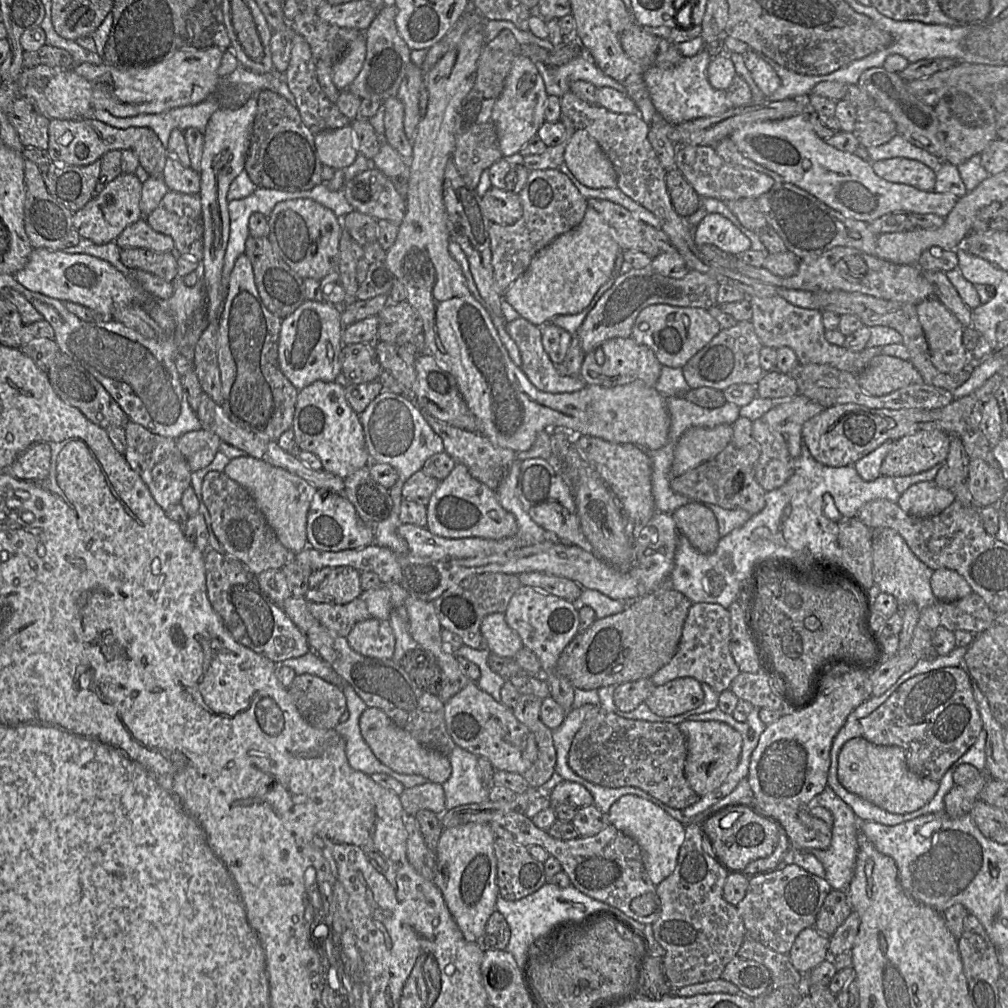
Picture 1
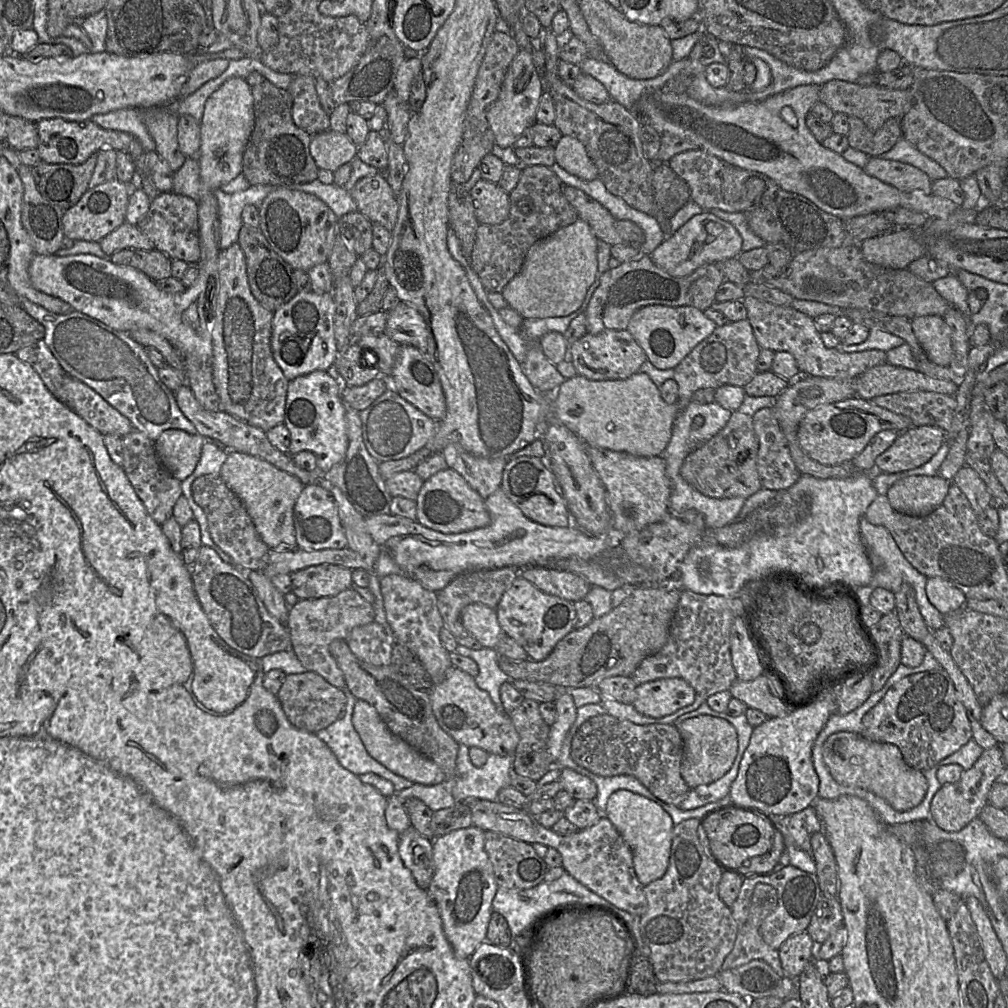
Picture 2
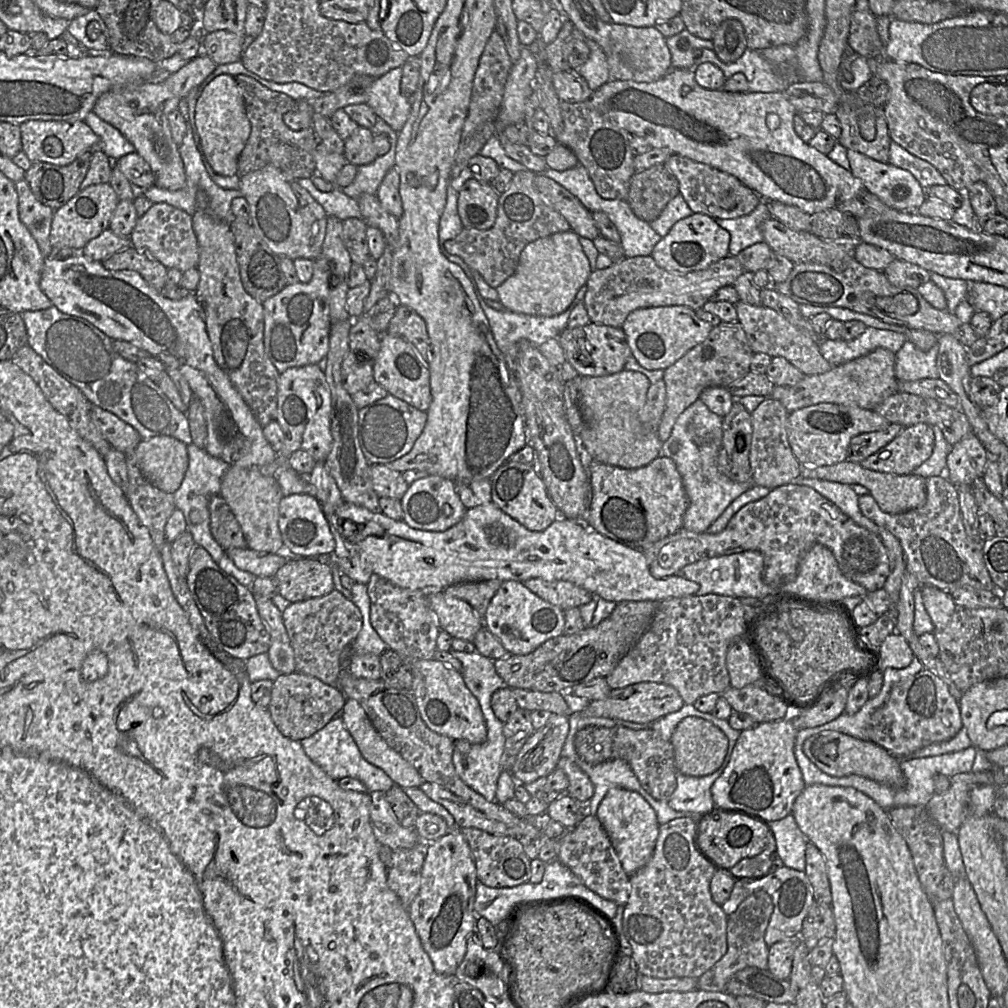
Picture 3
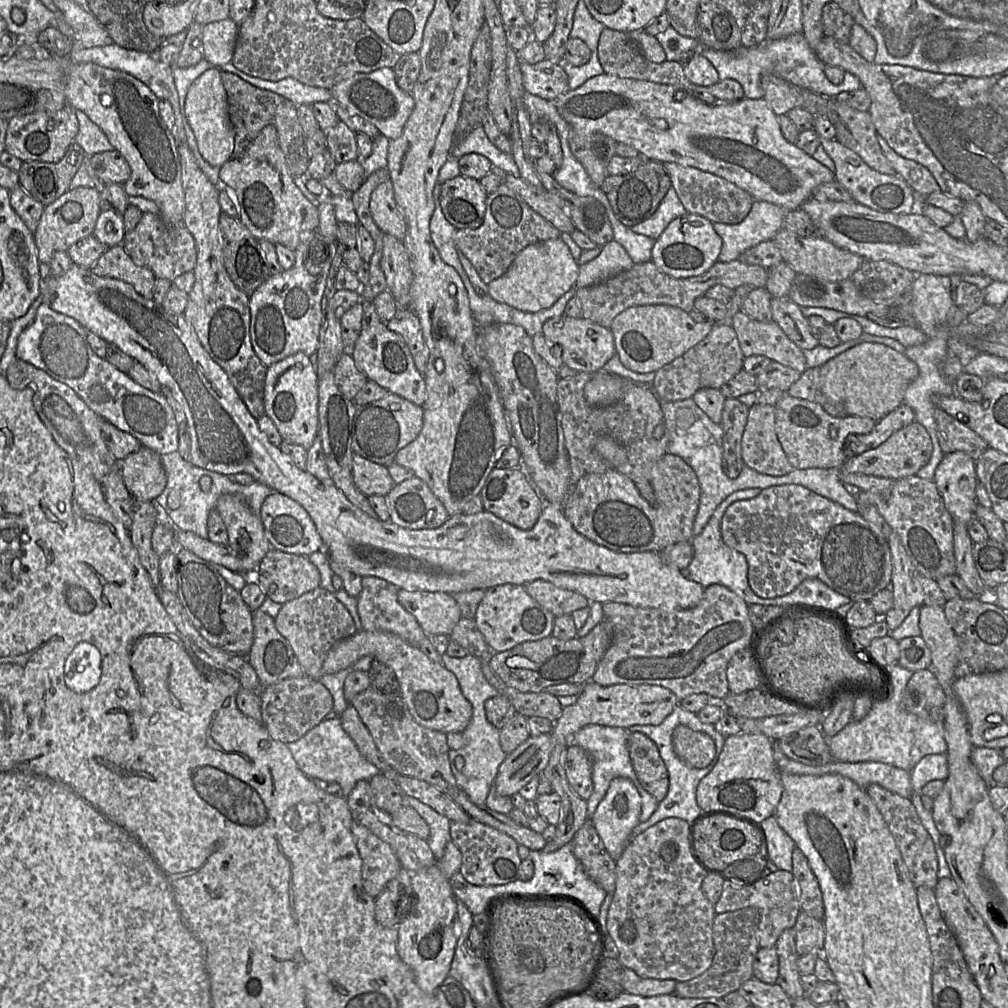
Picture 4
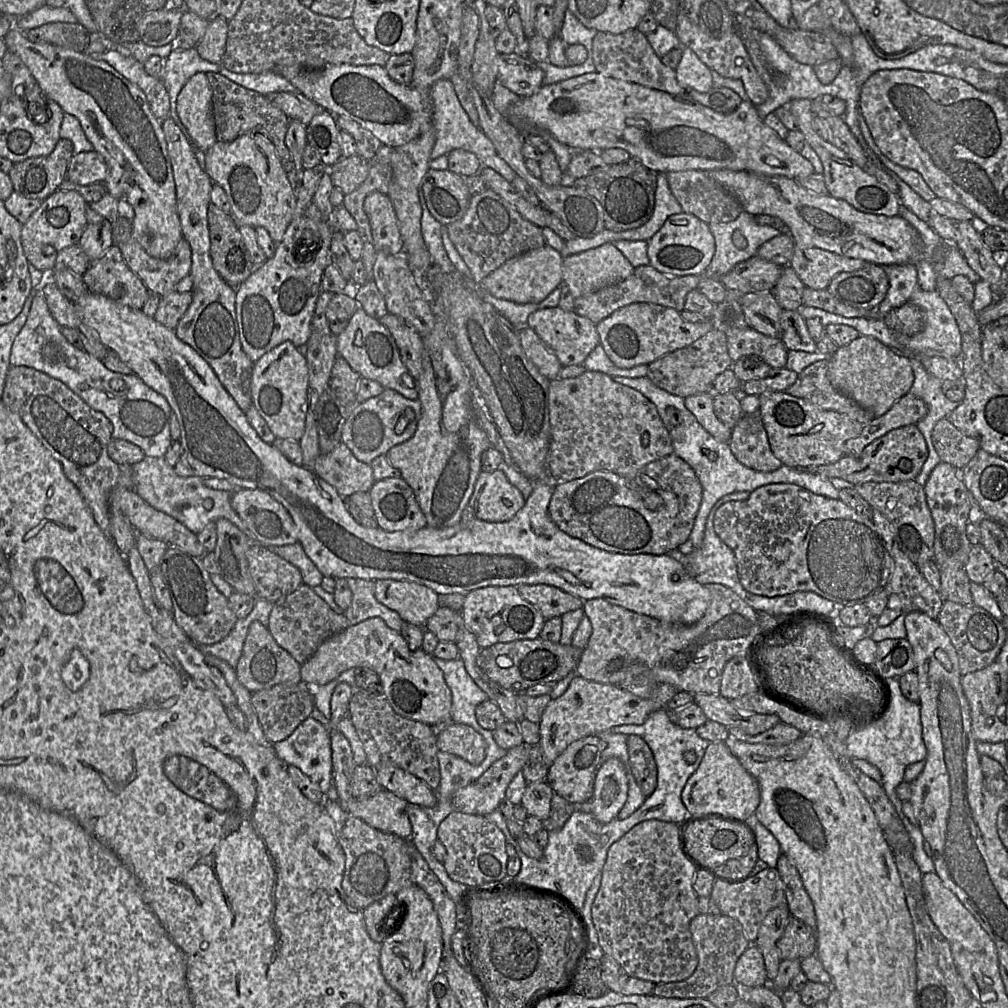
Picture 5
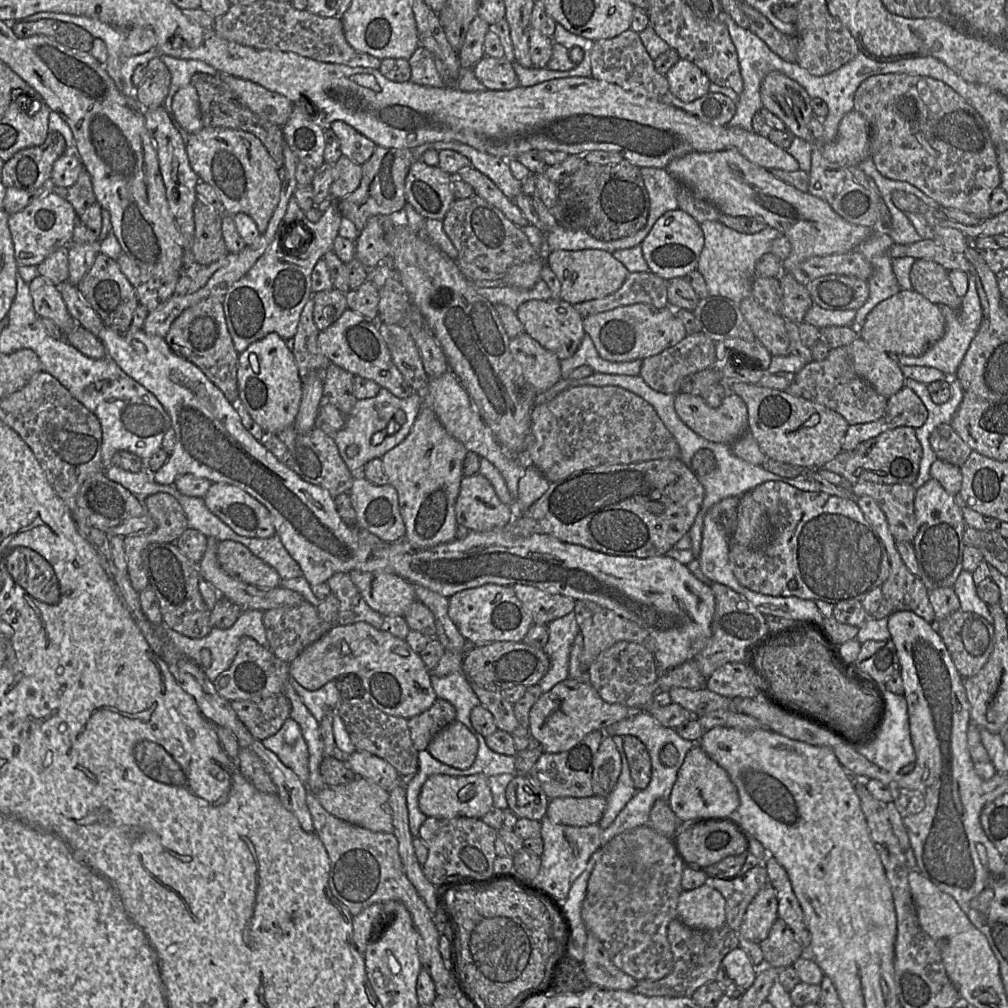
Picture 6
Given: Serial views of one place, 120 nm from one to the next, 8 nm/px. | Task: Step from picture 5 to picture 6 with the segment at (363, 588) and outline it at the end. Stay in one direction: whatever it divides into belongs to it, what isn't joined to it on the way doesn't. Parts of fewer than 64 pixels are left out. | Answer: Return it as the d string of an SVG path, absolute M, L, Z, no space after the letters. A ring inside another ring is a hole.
M338 572L326 582L339 600L339 609L335 624L348 625L356 622L367 622L380 628L384 615L373 610L363 599L358 588L351 580L349 573Z

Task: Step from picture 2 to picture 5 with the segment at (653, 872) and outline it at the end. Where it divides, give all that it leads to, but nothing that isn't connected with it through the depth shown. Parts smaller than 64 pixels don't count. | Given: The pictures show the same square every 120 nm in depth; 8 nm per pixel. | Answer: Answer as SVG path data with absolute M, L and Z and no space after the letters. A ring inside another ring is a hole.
M609 758L599 767L593 789L592 815L600 823L615 819L628 795L628 780L623 763Z

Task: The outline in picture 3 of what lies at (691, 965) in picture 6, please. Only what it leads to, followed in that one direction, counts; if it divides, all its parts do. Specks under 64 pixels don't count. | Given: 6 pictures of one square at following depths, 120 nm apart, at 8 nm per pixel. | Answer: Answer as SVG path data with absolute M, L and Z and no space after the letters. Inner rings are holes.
M754 891L743 900L727 918L727 951L723 957L697 979L697 989L711 992L724 992L730 978L746 967L768 969L769 947L764 935L773 911L773 898L760 897Z

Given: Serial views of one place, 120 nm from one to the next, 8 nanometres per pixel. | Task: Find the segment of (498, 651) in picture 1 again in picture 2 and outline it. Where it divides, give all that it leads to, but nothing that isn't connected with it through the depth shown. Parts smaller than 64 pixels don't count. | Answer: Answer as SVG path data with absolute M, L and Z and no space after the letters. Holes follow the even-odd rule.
M480 603L467 605L461 612L461 621L465 629L485 648L496 648L500 638L505 635L497 619L496 608Z

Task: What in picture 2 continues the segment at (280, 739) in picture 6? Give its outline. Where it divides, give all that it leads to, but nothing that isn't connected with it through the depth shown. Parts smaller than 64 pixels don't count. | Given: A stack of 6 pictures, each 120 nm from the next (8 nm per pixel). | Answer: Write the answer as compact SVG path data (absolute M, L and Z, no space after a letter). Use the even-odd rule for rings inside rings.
M346 686L343 691L346 695L344 715L315 733L316 736L327 744L339 763L351 773L357 776L365 773L376 774L390 781L396 792L412 787L413 782L391 772L369 755L352 724L352 714L358 699Z

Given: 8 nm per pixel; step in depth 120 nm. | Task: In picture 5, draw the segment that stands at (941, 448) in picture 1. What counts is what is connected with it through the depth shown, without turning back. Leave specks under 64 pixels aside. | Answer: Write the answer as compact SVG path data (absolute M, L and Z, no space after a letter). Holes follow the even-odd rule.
M908 425L892 430L867 445L859 457L844 455L840 460L828 465L808 468L794 468L819 474L829 479L840 478L853 484L865 482L905 482L914 480L921 472L928 458L928 448L917 425Z

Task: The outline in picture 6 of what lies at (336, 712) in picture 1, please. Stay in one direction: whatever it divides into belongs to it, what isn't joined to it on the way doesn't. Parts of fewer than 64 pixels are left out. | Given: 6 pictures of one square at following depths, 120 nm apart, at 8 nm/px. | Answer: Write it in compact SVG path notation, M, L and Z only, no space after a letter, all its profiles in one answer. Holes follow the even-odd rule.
M284 693L261 700L232 701L231 707L253 738L260 741L276 734L291 712L291 703Z

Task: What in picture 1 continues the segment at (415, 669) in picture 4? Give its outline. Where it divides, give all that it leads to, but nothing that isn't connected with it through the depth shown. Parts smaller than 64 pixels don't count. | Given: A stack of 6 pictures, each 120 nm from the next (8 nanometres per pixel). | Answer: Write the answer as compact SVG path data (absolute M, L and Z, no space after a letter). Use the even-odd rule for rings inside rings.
M470 682L445 702L445 723L457 746L488 759L495 770L522 775L537 758L538 748L534 734L515 717L513 709L496 701L481 690L476 682Z

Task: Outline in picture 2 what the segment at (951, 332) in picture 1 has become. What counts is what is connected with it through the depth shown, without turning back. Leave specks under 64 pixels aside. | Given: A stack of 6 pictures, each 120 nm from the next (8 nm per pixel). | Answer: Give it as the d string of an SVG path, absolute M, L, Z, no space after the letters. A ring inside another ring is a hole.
M927 315L912 320L913 332L930 361L949 367L953 356L950 328L944 317Z

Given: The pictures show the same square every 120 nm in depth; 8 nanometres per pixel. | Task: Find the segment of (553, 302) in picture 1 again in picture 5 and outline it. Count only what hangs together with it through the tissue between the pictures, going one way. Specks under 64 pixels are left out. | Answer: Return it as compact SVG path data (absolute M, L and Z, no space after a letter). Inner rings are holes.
M546 244L509 259L486 276L480 285L497 298L516 303L538 303L558 288L563 281L563 259L558 250Z

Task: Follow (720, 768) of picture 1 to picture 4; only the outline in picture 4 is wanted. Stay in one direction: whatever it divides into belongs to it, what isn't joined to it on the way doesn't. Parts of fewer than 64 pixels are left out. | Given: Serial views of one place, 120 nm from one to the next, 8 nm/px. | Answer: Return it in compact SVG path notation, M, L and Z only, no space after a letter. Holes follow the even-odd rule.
M678 725L672 733L672 745L678 758L693 768L707 767L716 755L714 741L706 734Z

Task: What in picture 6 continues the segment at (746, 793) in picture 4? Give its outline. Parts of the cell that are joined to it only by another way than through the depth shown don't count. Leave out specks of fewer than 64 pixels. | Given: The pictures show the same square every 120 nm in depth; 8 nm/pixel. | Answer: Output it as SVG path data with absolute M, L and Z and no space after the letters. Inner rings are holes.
M698 744L687 753L668 802L680 822L701 816L733 816L740 804L737 788L727 771Z

